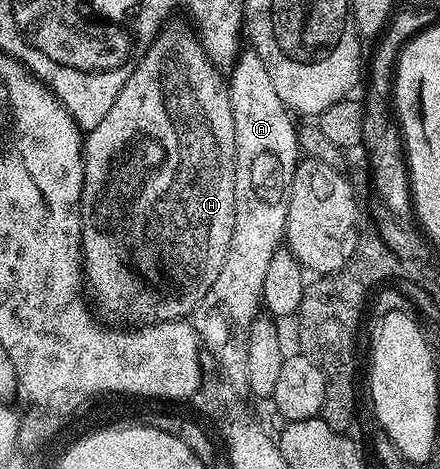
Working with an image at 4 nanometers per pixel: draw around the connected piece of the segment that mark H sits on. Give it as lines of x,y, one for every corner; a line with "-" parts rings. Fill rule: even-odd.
173,18
171,21
165,23
160,28
159,33
153,37
152,42
143,48
142,54
136,59
136,68
130,73
126,85
122,85
122,89
118,93
114,105
110,105
110,113
106,113
98,121
98,125
94,125
94,129
87,132
84,140
84,184
82,185
82,193
80,194
80,253
84,261
84,287
86,288
87,298
94,308
95,314
104,321
117,319
120,322
117,324
120,325
169,323
171,319
184,319
191,316
196,306
202,301
202,297
206,297
206,289
210,289
210,285
214,285
218,273
222,271
222,261
226,261
226,253
230,249
230,237
234,233
234,161
236,160
236,154
234,153
234,113
230,105
230,97
228,96
228,85
221,68
212,62
211,55
205,51
204,45
200,42
200,36
196,34
193,24
185,21
183,18
181,18
182,20
175,19

